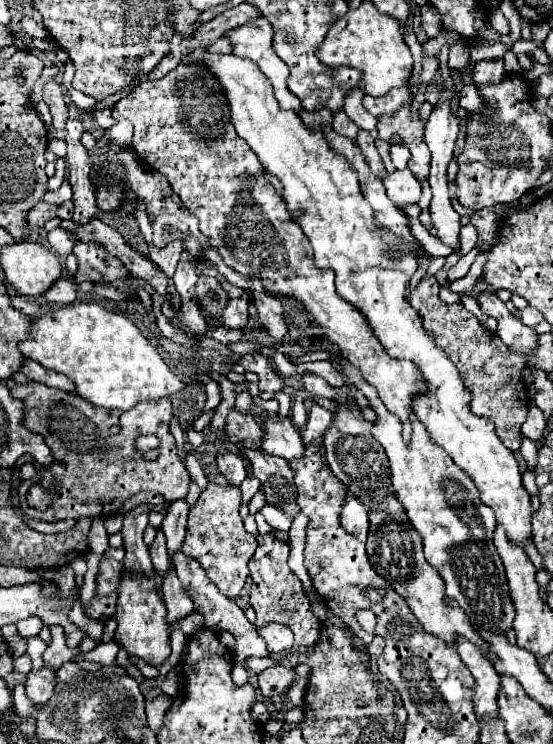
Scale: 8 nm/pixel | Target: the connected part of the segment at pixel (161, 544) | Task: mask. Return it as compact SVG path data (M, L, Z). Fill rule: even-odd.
M158 529L158 535L154 543L150 545L150 555L152 555L152 565L156 567L158 575L164 579L170 569L170 559L168 559L168 549L166 549L166 539L164 539L162 529Z

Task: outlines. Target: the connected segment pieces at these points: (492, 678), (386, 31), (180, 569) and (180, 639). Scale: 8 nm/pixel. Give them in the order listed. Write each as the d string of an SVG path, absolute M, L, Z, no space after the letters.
M460 639L458 653L476 679L474 705L478 719L498 719L500 675L492 665L488 665L488 661L484 661L484 657L480 657L480 651L476 651L476 645L472 645L470 641Z
M362 1L358 9L348 11L344 17L340 17L332 29L326 33L324 45L316 51L316 57L336 69L336 67L354 67L362 71L360 87L364 93L382 97L394 87L408 85L408 77L412 71L412 53L400 33L400 21L396 17L390 17L386 13L380 13L370 1Z
M180 549L172 555L172 563L174 563L174 569L176 569L176 575L180 579L180 583L184 585L184 589L188 589L198 613L204 615L204 623L206 627L212 627L212 629L226 629L230 631L234 637L236 637L236 647L234 647L234 661L236 663L242 663L244 659L248 657L266 657L270 655L266 645L264 645L264 639L258 635L256 627L246 619L244 611L234 603L234 599L228 599L226 595L222 595L216 585L206 577L204 569L192 561L190 557L186 557Z
M174 628L170 633L170 641L172 647L172 653L170 657L165 661L164 664L170 664L172 668L178 663L180 660L180 656L182 654L184 648L184 641L186 636L182 633L181 630Z

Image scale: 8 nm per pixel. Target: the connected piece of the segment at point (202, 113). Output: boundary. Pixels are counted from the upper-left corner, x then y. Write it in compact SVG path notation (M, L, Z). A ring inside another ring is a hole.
M180 63L166 77L158 81L144 81L128 97L120 99L112 107L112 119L116 123L126 119L134 125L132 149L146 165L150 165L152 169L156 169L168 179L172 191L180 197L184 207L200 219L200 231L220 253L224 263L234 271L238 271L240 275L260 277L264 289L270 295L290 297L302 303L304 311L310 315L310 321L316 327L320 327L324 337L330 343L338 345L342 357L350 361L372 387L378 389L378 397L382 399L386 409L400 417L404 427L402 437L404 441L410 441L412 403L416 401L416 395L426 389L426 381L420 375L420 369L412 361L400 361L390 357L384 351L384 347L380 347L380 341L372 333L372 327L366 321L366 317L336 293L332 269L318 269L314 265L308 237L304 237L300 225L290 219L284 207L284 201L276 193L276 189L264 179L264 169L258 157L236 135L234 125L230 121L230 105L228 105L226 93L220 81L214 77L214 73L208 67L202 67L198 63L188 63L188 65Z

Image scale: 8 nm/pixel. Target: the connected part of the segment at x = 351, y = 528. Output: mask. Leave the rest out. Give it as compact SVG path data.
M346 493L344 503L342 503L342 511L340 511L340 523L342 527L358 537L362 543L366 543L366 535L368 535L368 509L352 495Z

